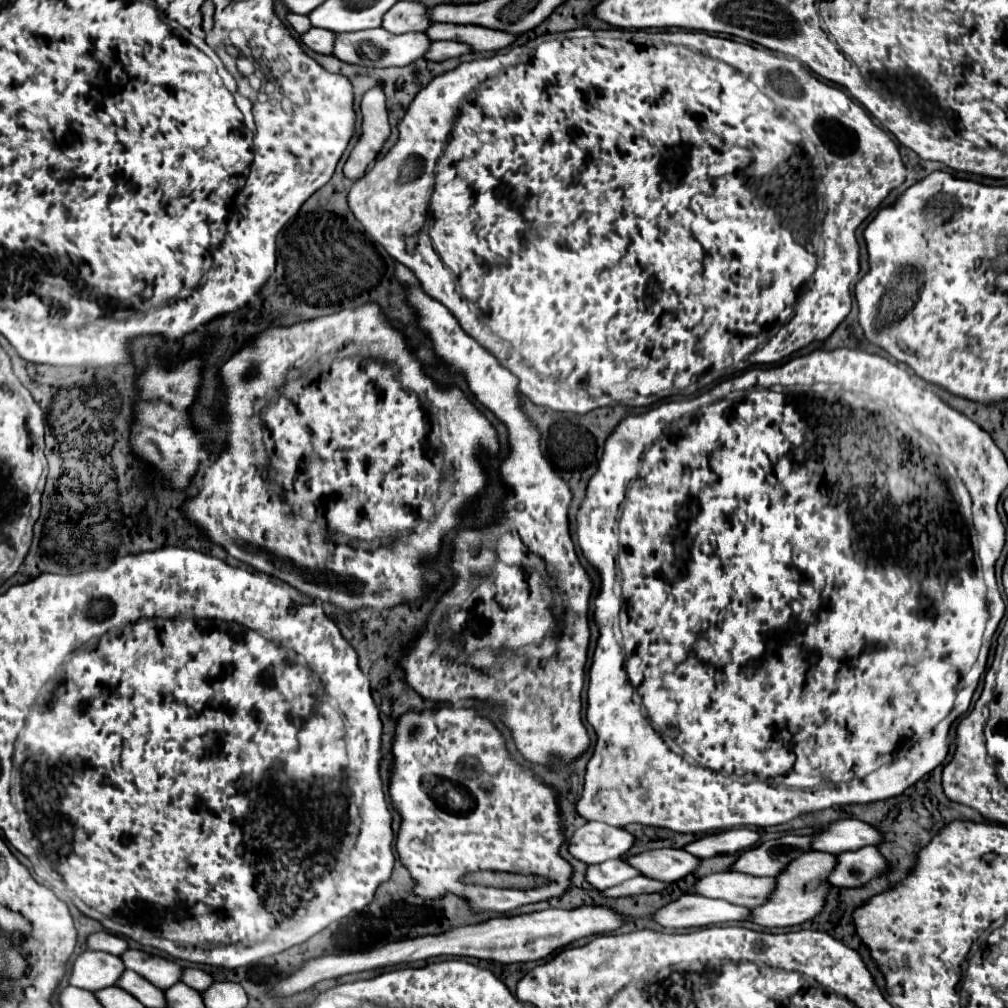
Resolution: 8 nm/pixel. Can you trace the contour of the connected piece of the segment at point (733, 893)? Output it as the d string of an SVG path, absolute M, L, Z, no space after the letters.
M717 872L717 874L707 874L701 880L697 880L687 890L687 894L719 898L737 906L753 908L753 906L763 904L767 896L773 892L773 888L775 888L773 878L743 876L741 872Z

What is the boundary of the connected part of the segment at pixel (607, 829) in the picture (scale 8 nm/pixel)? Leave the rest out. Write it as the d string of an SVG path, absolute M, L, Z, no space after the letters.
M587 822L567 840L567 850L573 858L585 864L599 864L611 858L623 858L635 838L623 828L603 822Z

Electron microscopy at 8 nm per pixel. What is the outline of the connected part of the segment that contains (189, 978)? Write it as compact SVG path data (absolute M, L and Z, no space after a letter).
M185 968L183 976L181 976L181 982L187 984L189 988L195 988L197 992L203 992L205 988L209 988L213 984L213 978L207 972L203 972L203 970Z

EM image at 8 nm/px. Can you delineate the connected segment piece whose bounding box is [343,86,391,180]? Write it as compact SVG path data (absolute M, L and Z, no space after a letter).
M379 86L367 90L361 98L361 138L353 146L343 172L349 180L363 176L367 166L375 160L377 152L381 150L383 142L389 138L389 120L385 108L385 94Z

